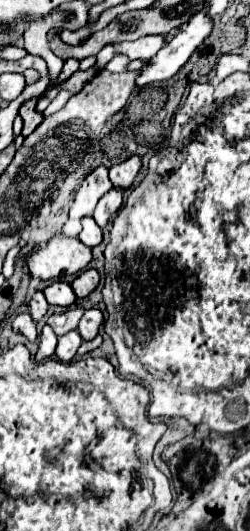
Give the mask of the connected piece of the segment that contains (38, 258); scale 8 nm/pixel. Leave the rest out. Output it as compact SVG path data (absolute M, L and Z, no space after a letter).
M54 237L50 245L30 253L28 273L32 279L54 279L58 275L74 275L92 259L92 249L82 245L76 237Z

